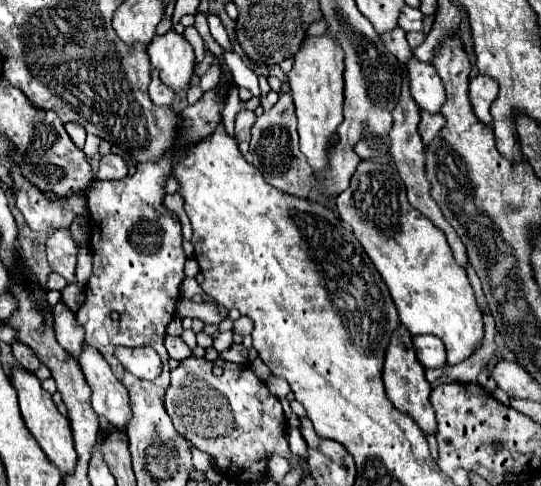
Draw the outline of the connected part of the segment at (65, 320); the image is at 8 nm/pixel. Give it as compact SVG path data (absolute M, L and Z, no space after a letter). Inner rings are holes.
M62 302L54 306L54 334L58 344L74 358L78 360L84 350L84 332L78 324L74 312L70 312Z

